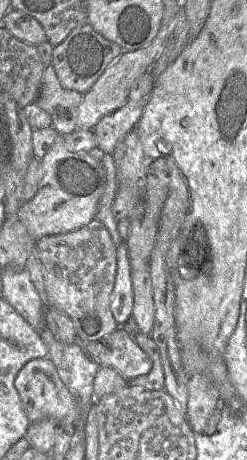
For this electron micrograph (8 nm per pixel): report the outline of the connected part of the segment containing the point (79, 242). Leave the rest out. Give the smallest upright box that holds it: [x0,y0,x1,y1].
[36,219,119,341]

